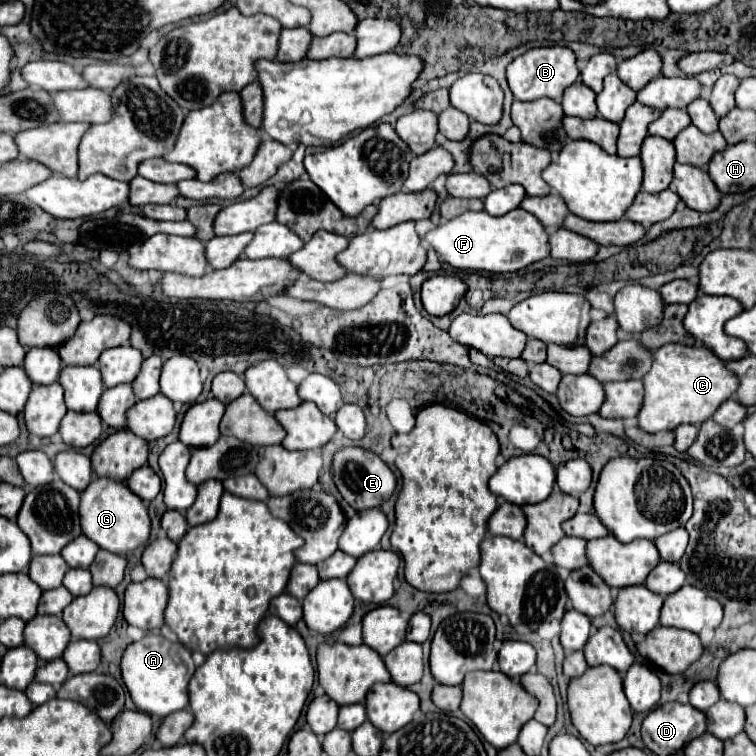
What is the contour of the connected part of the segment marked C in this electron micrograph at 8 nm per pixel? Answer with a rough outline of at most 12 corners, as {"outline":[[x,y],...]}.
{"outline":[[703,345],[653,351],[637,425],[703,423],[737,389]]}

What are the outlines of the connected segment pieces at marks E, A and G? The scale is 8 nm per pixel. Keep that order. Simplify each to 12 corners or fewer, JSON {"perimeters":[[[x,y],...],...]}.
{"perimeters":[[[361,447],[333,457],[335,485],[355,511],[381,507],[397,477]],[[159,633],[131,643],[123,683],[147,715],[189,705],[193,665]],[[95,477],[81,493],[83,535],[127,555],[149,541],[145,503]]]}

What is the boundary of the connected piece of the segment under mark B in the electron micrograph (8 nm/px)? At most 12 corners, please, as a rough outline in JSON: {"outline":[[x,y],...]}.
{"outline":[[529,49],[507,65],[515,99],[559,101],[575,83],[575,53]]}

